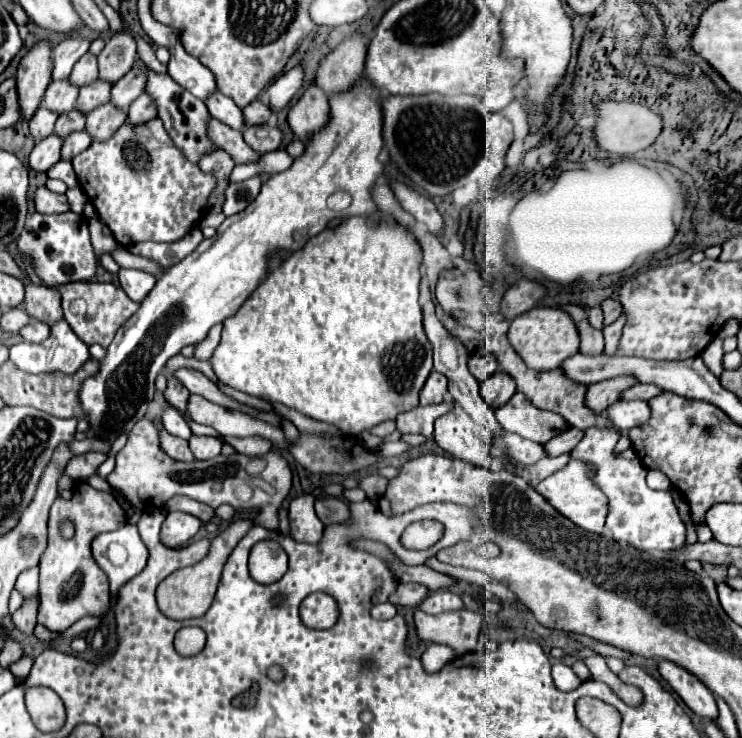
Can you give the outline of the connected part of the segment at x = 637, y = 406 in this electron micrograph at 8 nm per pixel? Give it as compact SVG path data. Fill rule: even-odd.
M618 399L606 409L608 419L618 425L622 431L628 431L636 425L644 425L650 419L650 407L646 401L624 401Z

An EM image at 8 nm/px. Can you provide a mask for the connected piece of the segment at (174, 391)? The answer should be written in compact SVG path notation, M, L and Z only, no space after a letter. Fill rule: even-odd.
M170 377L168 379L168 387L164 391L164 397L178 411L186 411L186 401L188 401L190 393L188 393L188 389L184 389L184 385L180 385L174 377Z

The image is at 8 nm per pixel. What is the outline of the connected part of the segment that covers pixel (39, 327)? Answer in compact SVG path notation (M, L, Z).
M32 321L30 325L26 325L20 335L24 337L24 341L28 343L40 343L40 341L46 341L50 337L50 327L46 323L40 323L40 321Z

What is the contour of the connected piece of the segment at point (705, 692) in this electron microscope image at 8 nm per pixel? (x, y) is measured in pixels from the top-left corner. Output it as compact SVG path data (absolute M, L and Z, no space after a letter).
M660 661L658 671L696 715L710 717L710 719L718 717L714 693L708 687L704 687L704 683L700 683L698 677L694 677L690 671L678 667L672 661Z

